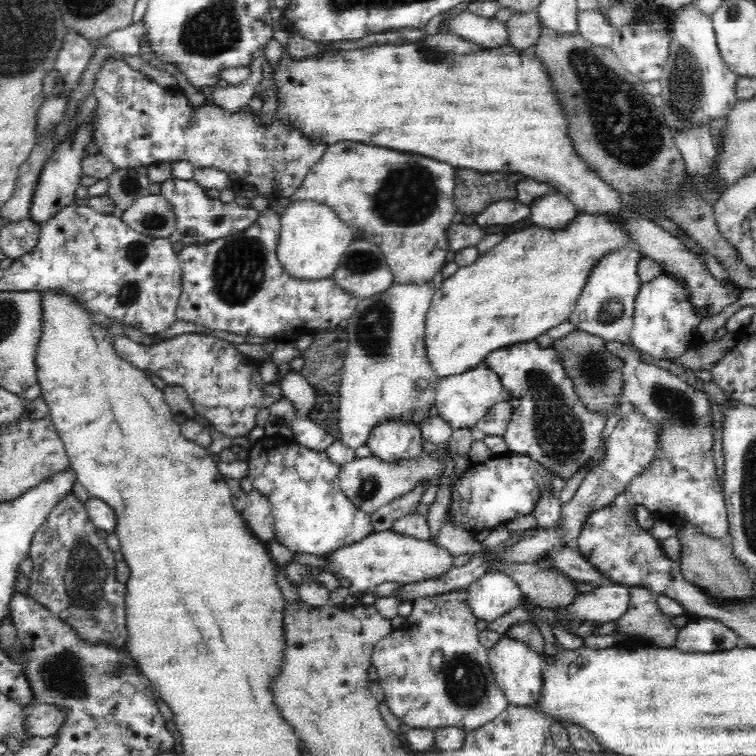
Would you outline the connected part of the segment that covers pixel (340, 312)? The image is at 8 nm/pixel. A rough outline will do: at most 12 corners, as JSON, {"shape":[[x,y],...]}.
{"shape":[[267,208],[241,233],[186,241],[175,318],[294,342],[359,298],[291,276]]}

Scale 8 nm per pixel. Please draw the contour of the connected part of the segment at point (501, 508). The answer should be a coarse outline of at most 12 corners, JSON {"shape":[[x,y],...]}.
{"shape":[[524,455],[471,464],[444,522],[496,529],[532,514],[556,475]]}

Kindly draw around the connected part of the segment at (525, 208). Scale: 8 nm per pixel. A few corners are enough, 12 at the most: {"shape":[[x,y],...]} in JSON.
{"shape":[[516,200],[492,203],[476,224],[496,230],[528,218],[529,206]]}

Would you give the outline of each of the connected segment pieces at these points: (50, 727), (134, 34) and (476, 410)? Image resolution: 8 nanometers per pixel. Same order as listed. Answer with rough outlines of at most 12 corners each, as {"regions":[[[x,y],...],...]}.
{"regions":[[[34,702],[25,733],[54,736],[66,715],[59,706]],[[141,23],[113,30],[103,40],[118,57],[139,56],[145,28]],[[486,362],[438,379],[435,410],[473,430],[506,395]]]}

